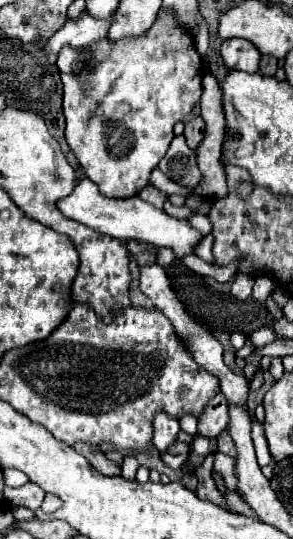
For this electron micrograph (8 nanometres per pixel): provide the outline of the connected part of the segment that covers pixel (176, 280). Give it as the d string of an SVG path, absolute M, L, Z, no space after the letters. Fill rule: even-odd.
M172 262L168 266L164 266L170 282L172 282L172 288L174 292L178 294L180 302L184 304L186 312L202 326L206 326L212 334L216 332L240 332L240 334L252 334L256 332L258 328L266 326L268 324L268 310L266 306L262 304L256 304L254 300L246 300L246 302L240 302L236 300L228 290L230 290L230 282L226 284L220 284L216 282L214 278L208 278L208 276L200 276L200 274L194 274L192 270L184 268L182 264L178 262Z

